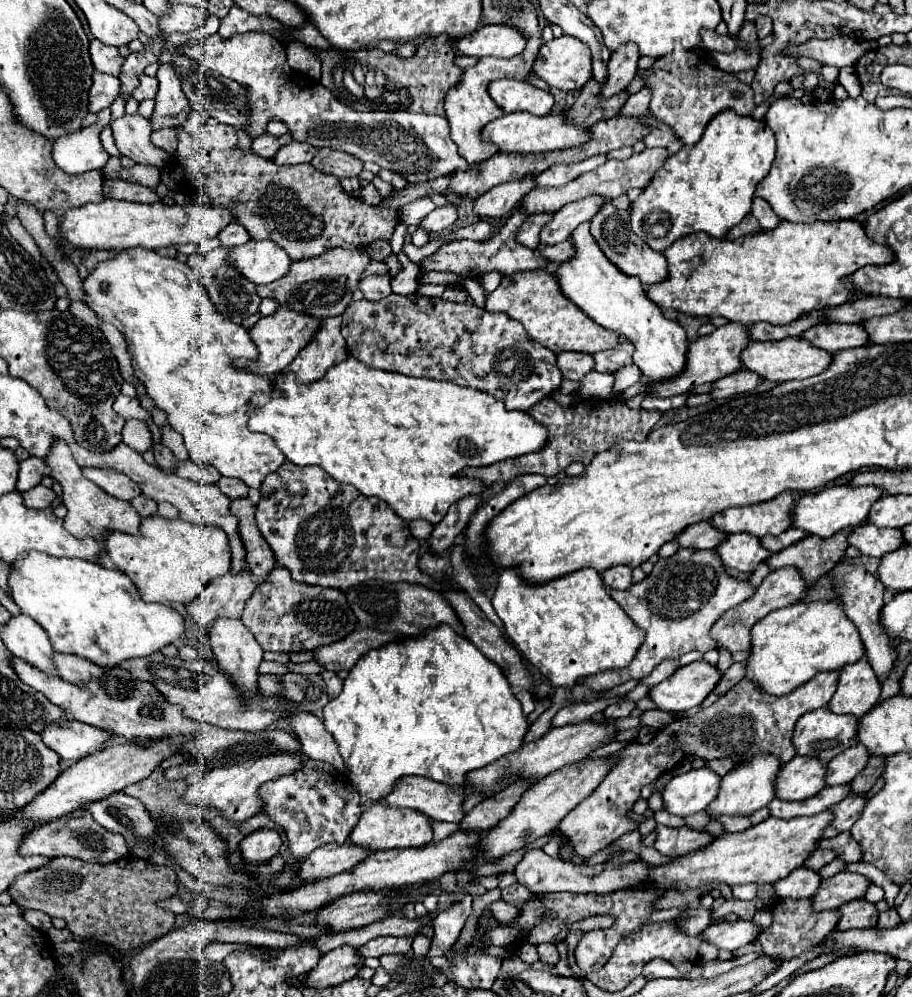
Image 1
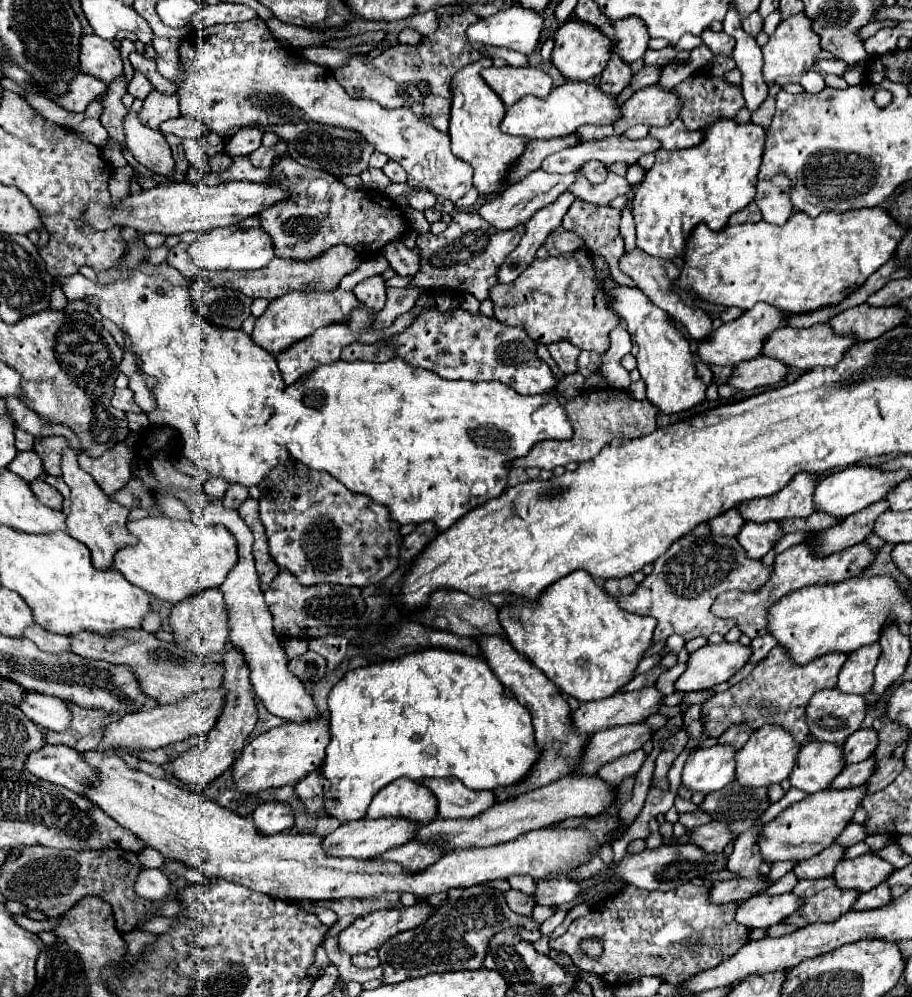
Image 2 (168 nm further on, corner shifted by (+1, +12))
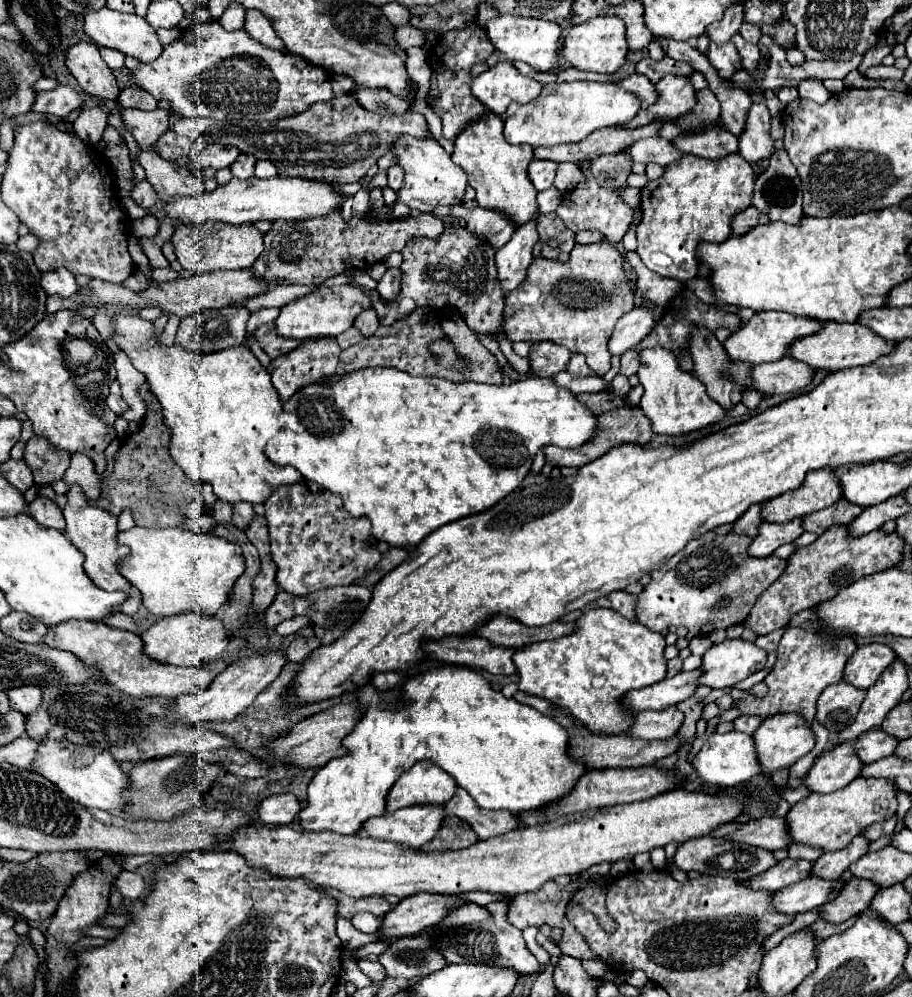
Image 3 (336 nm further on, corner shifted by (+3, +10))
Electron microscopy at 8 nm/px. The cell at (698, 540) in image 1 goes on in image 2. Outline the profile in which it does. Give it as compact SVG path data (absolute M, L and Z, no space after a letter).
M731 508L707 522L711 534L719 534L719 536L735 536L743 524L745 524L745 520L737 512L737 508Z

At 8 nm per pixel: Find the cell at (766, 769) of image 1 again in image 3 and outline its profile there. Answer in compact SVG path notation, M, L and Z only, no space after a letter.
M775 714L763 720L763 724L753 734L757 744L757 756L761 762L761 768L765 774L771 774L779 768L791 768L801 756L813 750L815 746L815 734L805 722L801 714Z

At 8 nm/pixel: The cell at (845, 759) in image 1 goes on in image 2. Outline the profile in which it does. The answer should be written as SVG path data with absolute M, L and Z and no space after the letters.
M861 728L855 734L851 734L843 744L845 764L855 764L861 760L867 760L877 746L877 732L873 728Z

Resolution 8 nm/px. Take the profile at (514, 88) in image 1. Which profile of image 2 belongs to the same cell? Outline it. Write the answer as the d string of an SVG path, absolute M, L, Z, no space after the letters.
M485 68L481 70L483 80L499 94L505 106L517 102L517 98L525 94L533 94L537 98L545 98L551 92L551 76L537 68Z

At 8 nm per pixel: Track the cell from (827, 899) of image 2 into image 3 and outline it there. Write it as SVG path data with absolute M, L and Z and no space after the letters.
M853 876L843 882L843 888L835 900L821 906L821 918L831 924L841 924L867 910L877 892L879 888L875 882Z

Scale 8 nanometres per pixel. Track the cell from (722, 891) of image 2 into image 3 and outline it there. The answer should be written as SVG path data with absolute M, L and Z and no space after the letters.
M785 858L783 862L777 862L773 868L763 872L763 876L755 876L747 880L747 886L755 890L767 890L767 892L777 892L789 884L795 884L803 878L807 878L813 870L815 862L809 860L791 860Z

